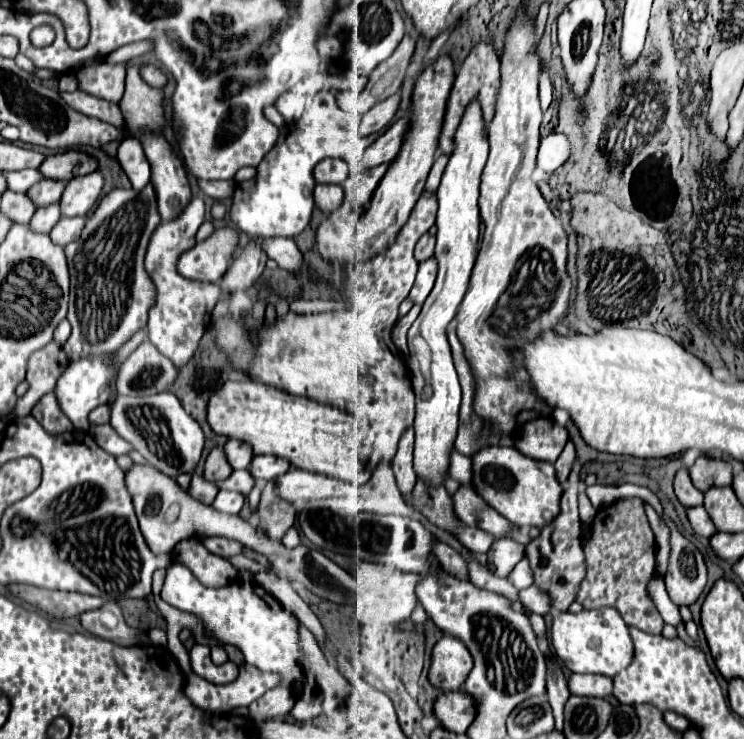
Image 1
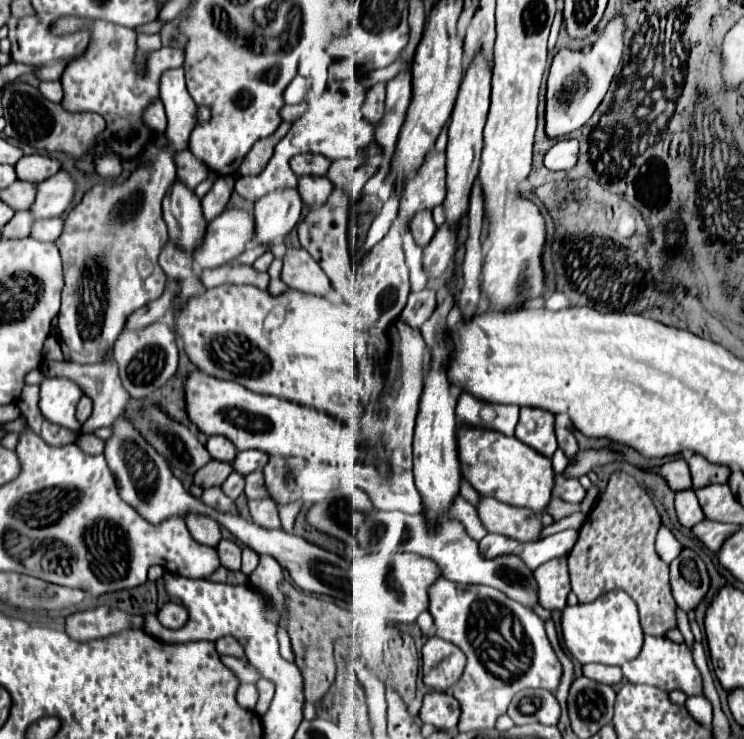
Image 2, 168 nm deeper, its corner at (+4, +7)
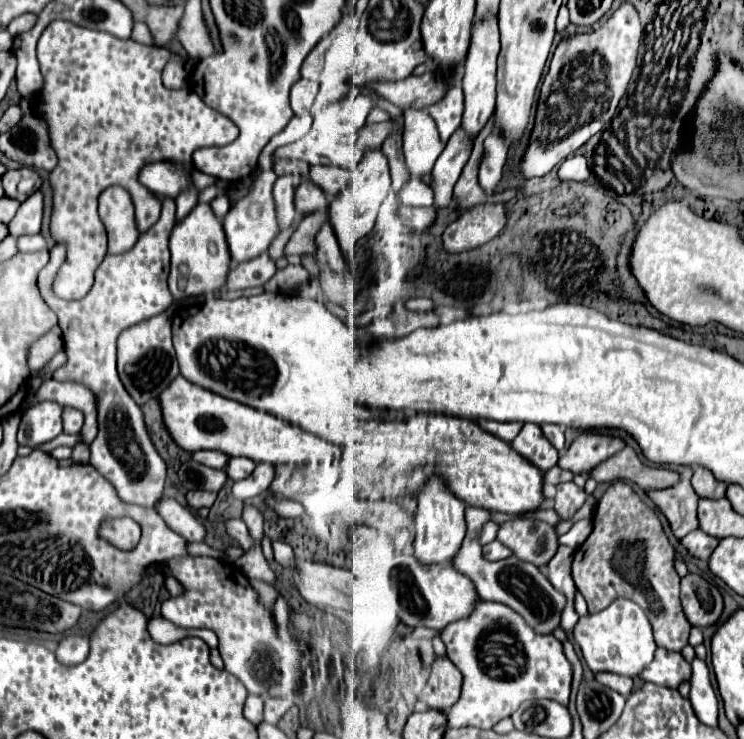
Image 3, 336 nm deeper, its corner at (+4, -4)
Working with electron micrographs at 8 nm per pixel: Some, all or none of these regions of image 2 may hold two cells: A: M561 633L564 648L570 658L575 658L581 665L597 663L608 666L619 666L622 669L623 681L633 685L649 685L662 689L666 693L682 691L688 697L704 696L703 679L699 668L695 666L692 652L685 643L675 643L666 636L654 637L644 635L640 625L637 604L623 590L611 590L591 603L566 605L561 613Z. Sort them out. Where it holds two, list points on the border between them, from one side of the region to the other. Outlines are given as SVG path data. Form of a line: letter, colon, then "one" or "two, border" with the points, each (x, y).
A: two, border (644, 635), (640, 651), (620, 667)

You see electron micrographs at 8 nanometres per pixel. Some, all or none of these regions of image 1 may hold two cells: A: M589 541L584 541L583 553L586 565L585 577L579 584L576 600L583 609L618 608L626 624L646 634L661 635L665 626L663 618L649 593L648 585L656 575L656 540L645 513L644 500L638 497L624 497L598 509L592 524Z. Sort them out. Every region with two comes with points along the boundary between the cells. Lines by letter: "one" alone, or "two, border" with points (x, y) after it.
A: one

